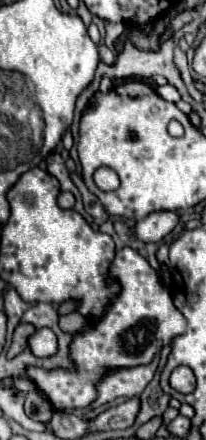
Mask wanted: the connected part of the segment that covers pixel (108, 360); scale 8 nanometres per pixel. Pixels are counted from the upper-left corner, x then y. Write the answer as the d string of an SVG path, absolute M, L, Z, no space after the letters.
M121 248L111 264L111 276L121 280L121 294L115 298L107 314L99 320L89 320L89 328L73 336L71 358L75 370L41 370L29 368L27 376L51 400L55 410L85 408L97 398L95 382L109 368L149 364L153 356L177 334L185 332L185 316L173 306L169 290L163 286L159 274L133 248Z

